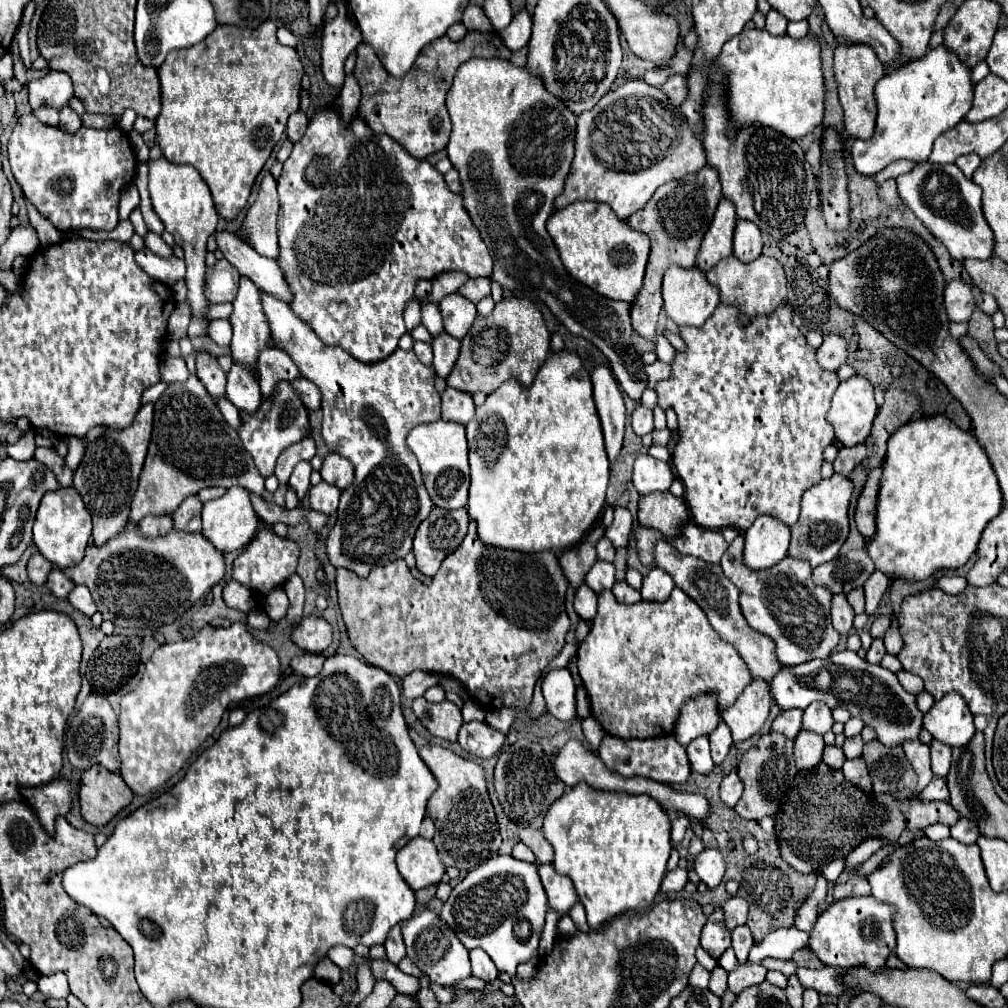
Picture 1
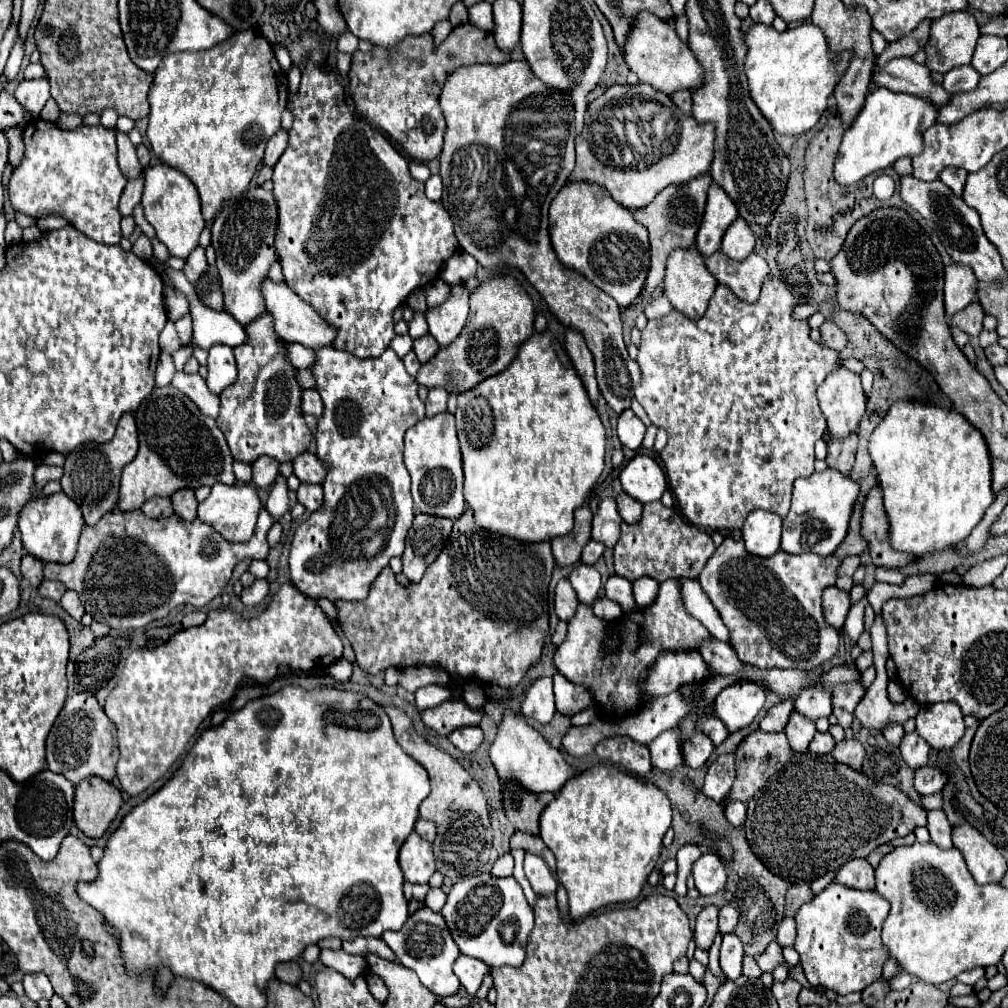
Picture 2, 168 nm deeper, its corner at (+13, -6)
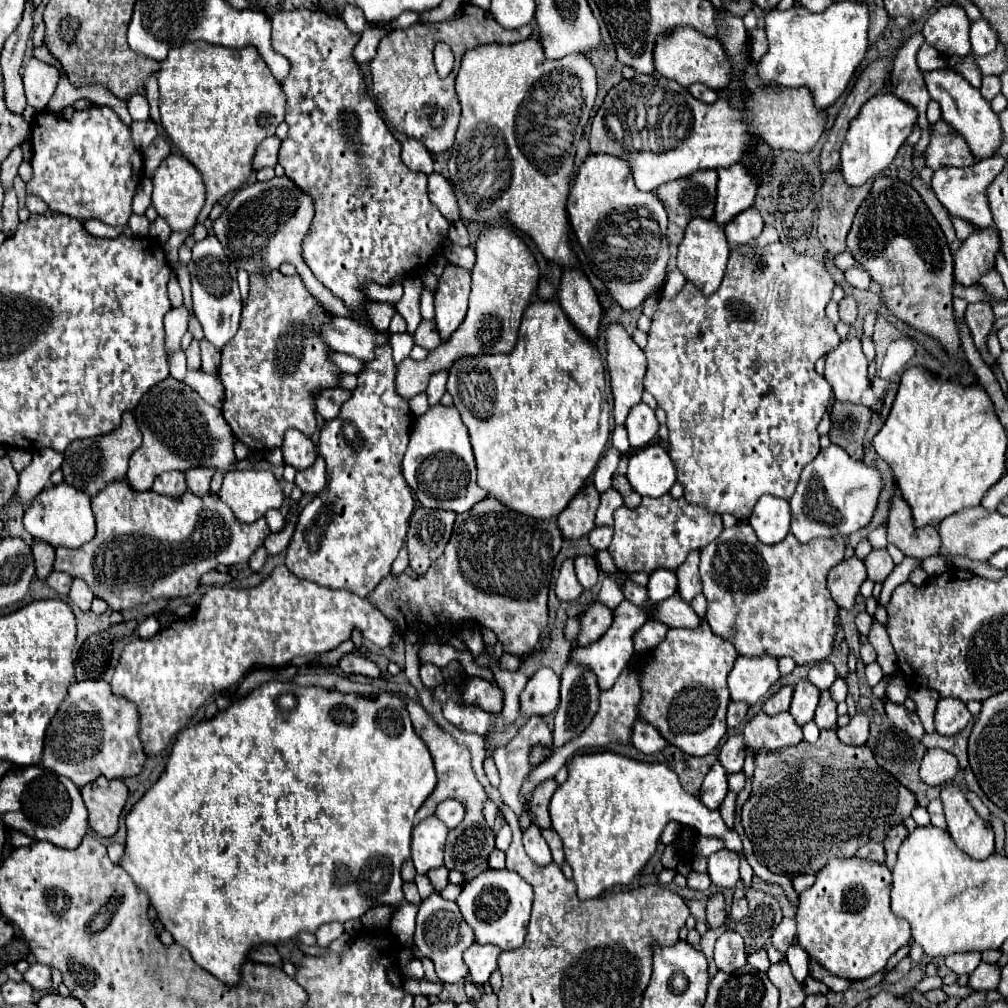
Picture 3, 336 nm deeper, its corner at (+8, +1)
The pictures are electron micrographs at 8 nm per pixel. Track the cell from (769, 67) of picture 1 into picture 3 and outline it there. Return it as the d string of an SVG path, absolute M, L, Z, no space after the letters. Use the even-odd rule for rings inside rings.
M834 2L822 14L814 14L802 6L792 6L788 10L770 10L766 14L766 36L768 36L768 52L758 64L758 74L764 84L784 86L784 88L800 88L808 86L814 94L814 102L818 108L828 108L838 100L838 96L846 90L850 78L856 68L862 64L868 50L868 6L860 2Z

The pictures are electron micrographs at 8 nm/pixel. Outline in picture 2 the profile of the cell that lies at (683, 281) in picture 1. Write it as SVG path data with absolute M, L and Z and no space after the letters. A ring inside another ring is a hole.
M677 249L669 255L667 267L665 267L665 279L663 279L663 295L669 299L675 311L683 313L689 319L703 317L707 303L717 287L717 281L711 279L711 273L705 267L705 259L699 257L697 249Z

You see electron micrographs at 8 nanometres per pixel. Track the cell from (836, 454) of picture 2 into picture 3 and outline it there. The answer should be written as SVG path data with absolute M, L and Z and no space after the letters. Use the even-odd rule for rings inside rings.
M834 400L830 410L830 418L832 418L830 442L846 450L852 458L862 460L864 456L862 440L870 426L870 416L872 412L868 406Z

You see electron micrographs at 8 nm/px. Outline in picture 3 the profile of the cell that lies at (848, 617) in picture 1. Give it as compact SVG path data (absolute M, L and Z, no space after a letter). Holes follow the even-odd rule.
M856 554L852 558L844 558L836 564L828 574L828 590L838 608L852 608L856 594L866 580L866 564Z

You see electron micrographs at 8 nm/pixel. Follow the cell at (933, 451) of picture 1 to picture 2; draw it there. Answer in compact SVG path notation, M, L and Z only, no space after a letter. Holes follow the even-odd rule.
M897 401L873 431L869 439L869 453L883 491L883 507L889 521L887 535L895 551L925 557L955 547L969 537L995 499L991 489L989 453L983 435L953 409Z

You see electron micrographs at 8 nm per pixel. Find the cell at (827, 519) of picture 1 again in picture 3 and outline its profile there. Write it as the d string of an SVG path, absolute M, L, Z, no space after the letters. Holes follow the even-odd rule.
M830 444L828 448L822 448L800 474L796 492L790 498L790 532L800 542L810 542L814 538L850 536L872 520L882 488L882 474L876 468L850 458L844 450L840 450L840 446Z

